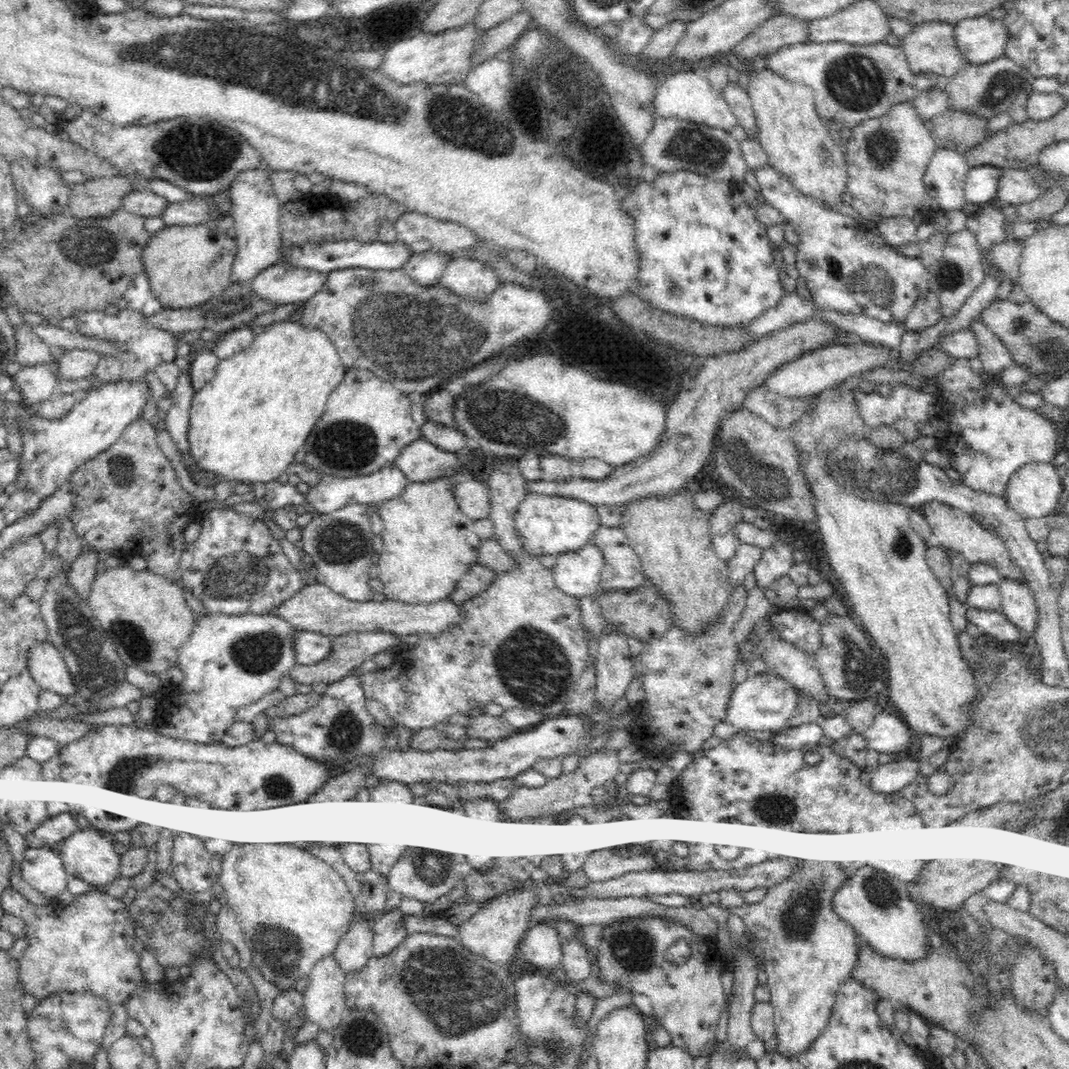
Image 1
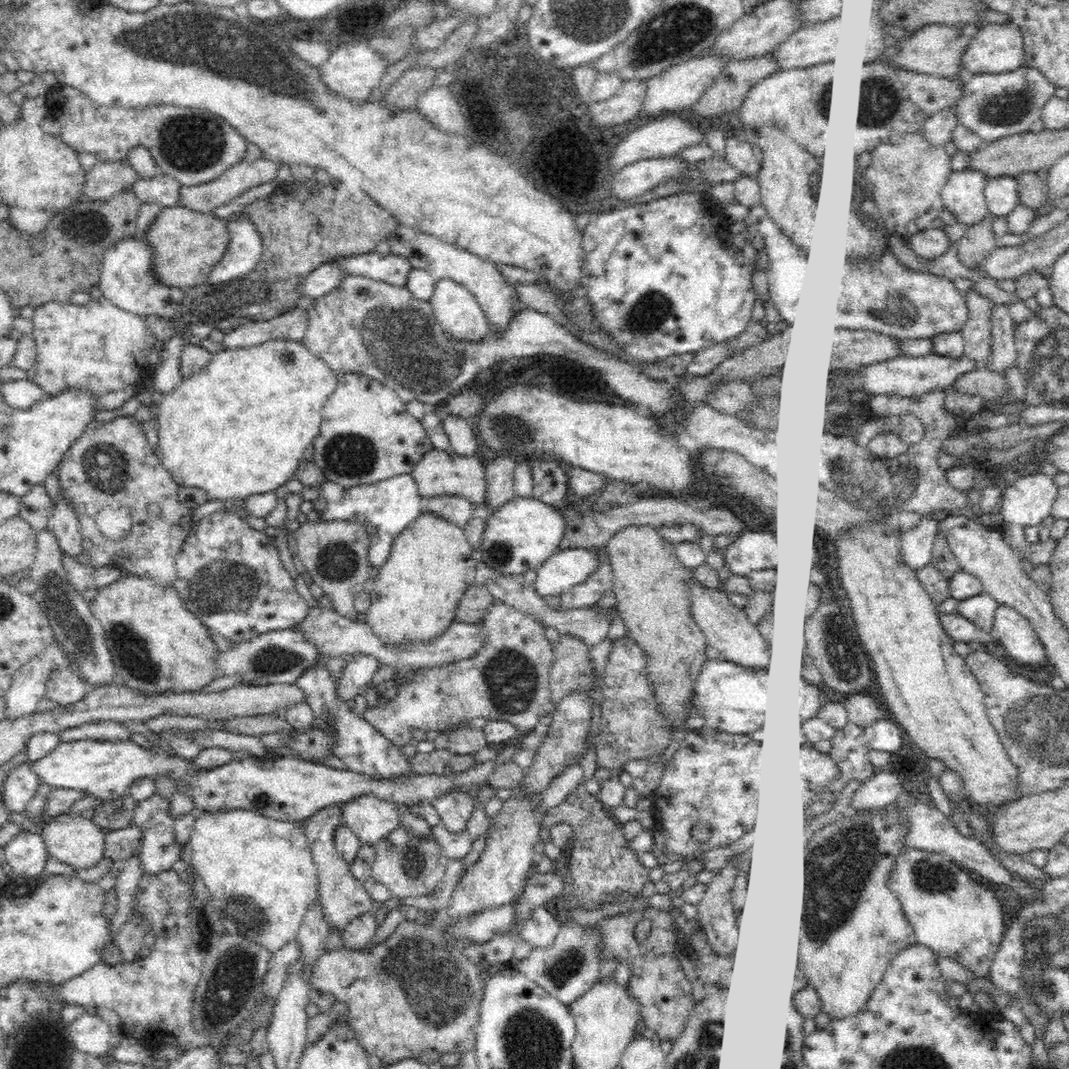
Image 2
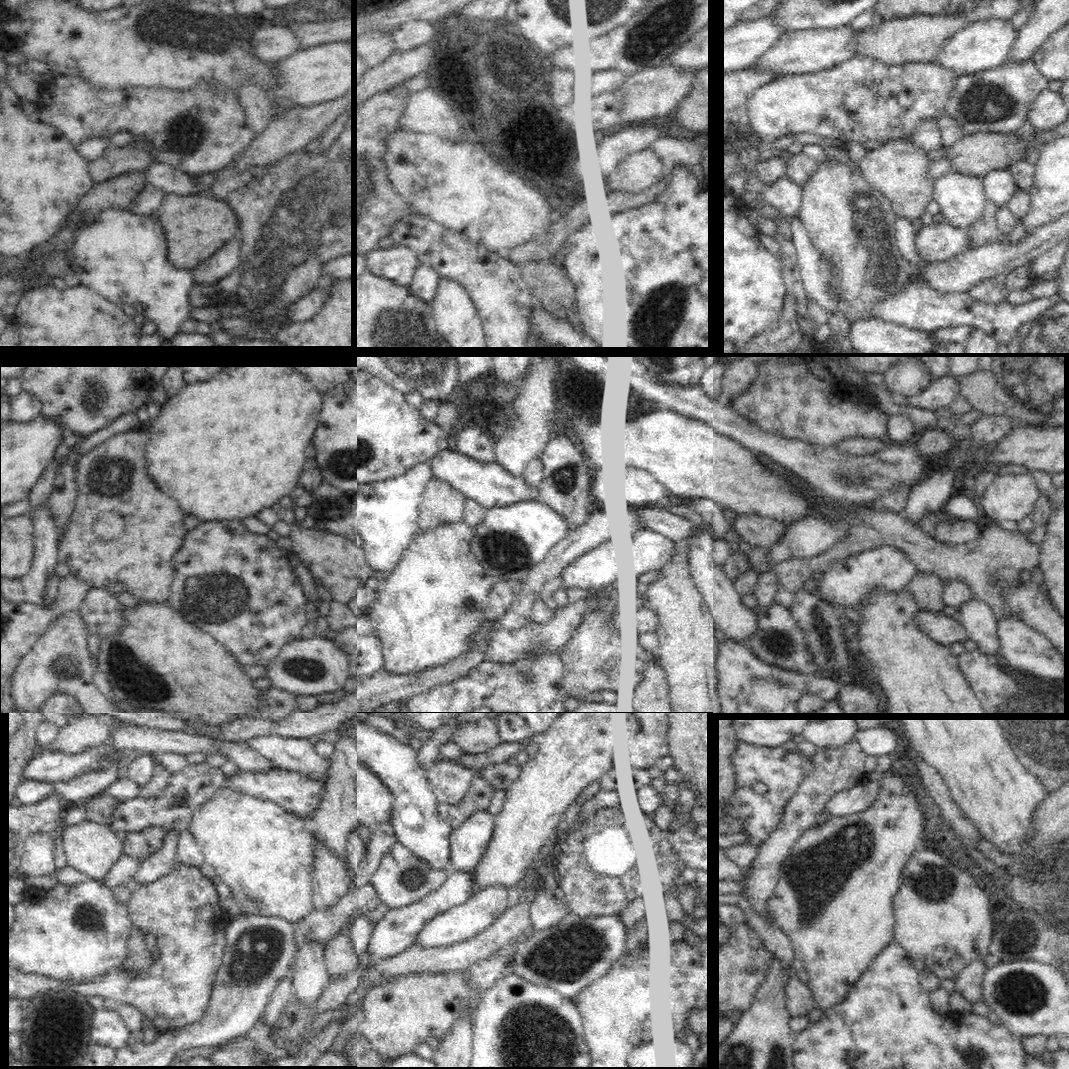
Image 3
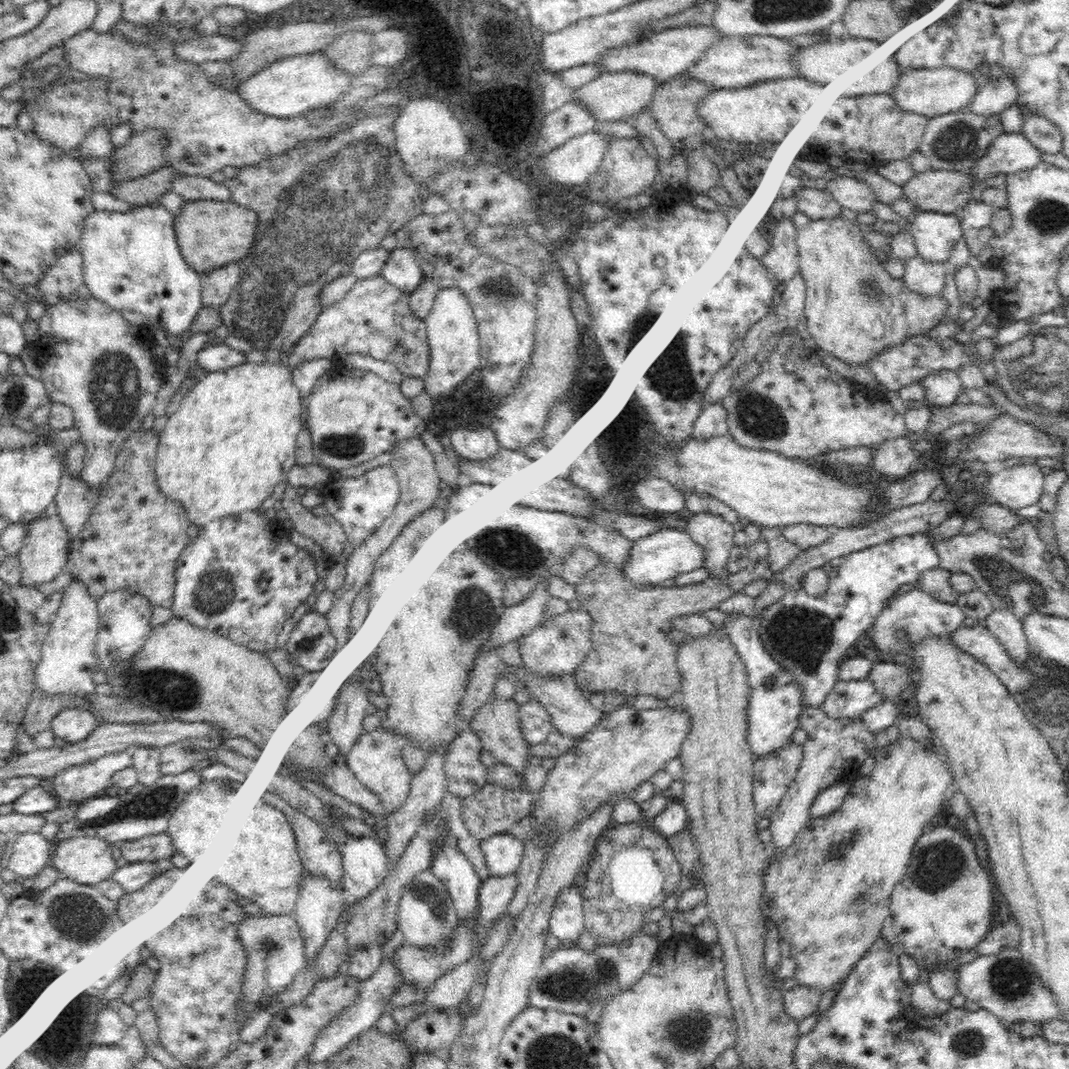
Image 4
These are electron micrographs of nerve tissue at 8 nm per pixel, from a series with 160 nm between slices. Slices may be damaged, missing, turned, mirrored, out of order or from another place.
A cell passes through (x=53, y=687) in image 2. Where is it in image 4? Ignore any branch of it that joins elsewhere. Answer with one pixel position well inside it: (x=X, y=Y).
(x=74, y=724)

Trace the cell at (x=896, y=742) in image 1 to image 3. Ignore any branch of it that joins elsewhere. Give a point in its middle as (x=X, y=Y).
(x=879, y=742)

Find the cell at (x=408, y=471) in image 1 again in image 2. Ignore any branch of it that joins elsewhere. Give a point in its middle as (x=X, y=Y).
(x=437, y=474)

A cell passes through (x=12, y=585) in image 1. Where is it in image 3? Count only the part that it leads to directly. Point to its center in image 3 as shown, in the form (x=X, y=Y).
(x=12, y=551)

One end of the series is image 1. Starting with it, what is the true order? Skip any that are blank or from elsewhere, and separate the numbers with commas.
1, 2, 3, 4

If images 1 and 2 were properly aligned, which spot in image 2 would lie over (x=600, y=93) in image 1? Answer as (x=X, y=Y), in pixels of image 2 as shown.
(x=581, y=126)

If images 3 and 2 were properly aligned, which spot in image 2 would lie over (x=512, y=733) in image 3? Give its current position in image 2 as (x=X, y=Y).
(x=503, y=733)

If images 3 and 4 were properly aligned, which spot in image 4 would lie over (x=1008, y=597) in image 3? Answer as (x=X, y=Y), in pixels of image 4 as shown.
(x=1023, y=578)

